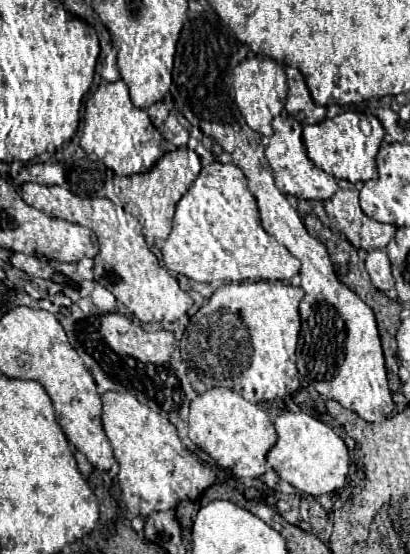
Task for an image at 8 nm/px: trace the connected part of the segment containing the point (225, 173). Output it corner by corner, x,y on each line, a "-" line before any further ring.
217,160
201,168
187,194
175,204
173,230
163,244
163,264
169,272
205,284
217,280
289,282
289,278
299,272
299,260
263,230
257,202
247,188
243,172
233,164
221,164

